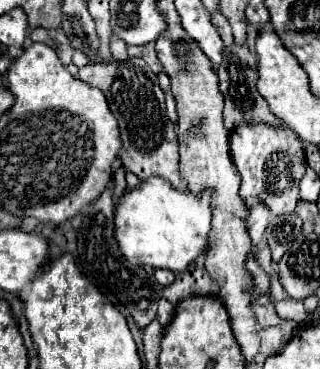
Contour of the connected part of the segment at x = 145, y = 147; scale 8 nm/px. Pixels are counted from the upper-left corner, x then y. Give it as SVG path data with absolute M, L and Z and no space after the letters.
M129 57L125 61L111 61L103 65L87 65L79 69L77 75L81 81L91 87L99 87L109 107L119 121L123 151L121 161L123 167L139 177L139 181L147 181L149 177L161 177L171 183L171 187L181 185L179 177L179 153L177 153L177 137L173 123L165 115L165 93L157 83L157 75L149 69L149 65L139 57Z

